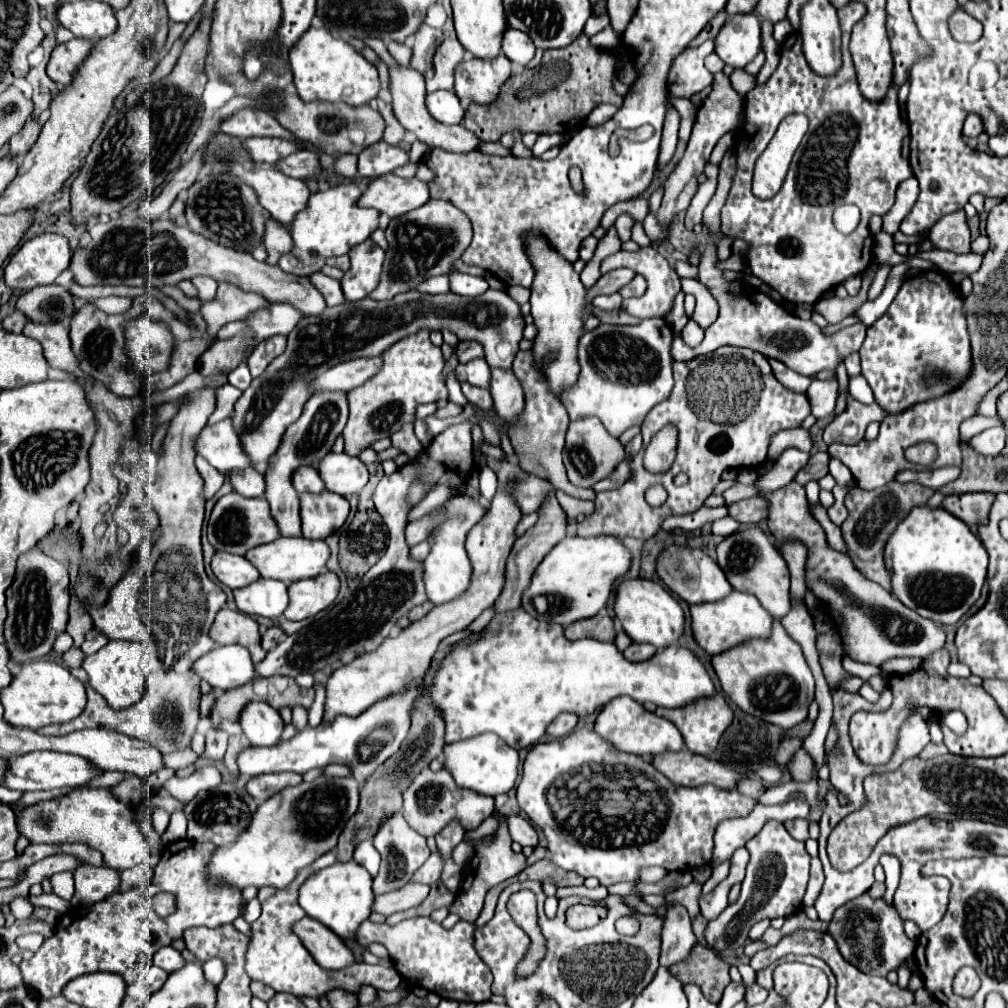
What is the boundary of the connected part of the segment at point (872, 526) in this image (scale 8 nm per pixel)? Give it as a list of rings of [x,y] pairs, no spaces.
[[[890,482],[884,488],[876,488],[876,490],[860,490],[858,486],[852,488],[844,500],[846,508],[848,508],[848,518],[844,520],[842,528],[842,538],[846,542],[848,548],[848,556],[852,560],[852,564],[872,582],[882,584],[888,592],[892,592],[892,582],[890,582],[890,572],[884,564],[884,544],[888,542],[888,536],[892,536],[892,532],[896,530],[896,526],[900,524],[900,520],[904,520],[904,516],[908,516],[908,512],[914,506],[922,506],[928,502],[928,498],[934,492],[918,482]]]

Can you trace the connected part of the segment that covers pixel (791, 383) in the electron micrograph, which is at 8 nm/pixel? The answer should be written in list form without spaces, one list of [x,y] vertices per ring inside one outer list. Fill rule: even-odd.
[[[776,358],[770,360],[770,366],[772,366],[772,370],[774,370],[776,380],[778,380],[782,386],[792,388],[794,392],[806,392],[806,390],[808,390],[810,382],[812,382],[808,376],[802,376],[802,374],[798,374],[798,372],[790,370],[788,366],[784,366],[784,364],[782,364],[780,360],[776,360]]]

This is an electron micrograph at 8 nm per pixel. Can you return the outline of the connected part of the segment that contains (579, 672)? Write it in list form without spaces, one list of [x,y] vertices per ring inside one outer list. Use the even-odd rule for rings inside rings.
[[[522,608],[494,616],[488,624],[488,630],[484,632],[484,638],[478,644],[474,642],[470,646],[452,650],[452,656],[444,658],[436,680],[432,682],[432,686],[426,688],[426,692],[432,696],[432,702],[444,712],[448,744],[484,732],[494,732],[516,750],[536,744],[560,712],[576,712],[580,718],[584,718],[598,706],[604,706],[618,696],[630,696],[640,704],[654,702],[662,708],[682,708],[684,704],[692,704],[700,698],[716,696],[716,688],[706,668],[688,648],[674,644],[658,650],[656,656],[652,656],[652,660],[646,660],[644,664],[632,664],[618,652],[614,642],[600,642],[592,638],[570,642],[566,640],[564,628],[560,624],[536,620]]]

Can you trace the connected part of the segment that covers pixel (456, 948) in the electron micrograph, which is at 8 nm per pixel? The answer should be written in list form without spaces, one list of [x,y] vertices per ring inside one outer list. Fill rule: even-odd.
[[[426,916],[426,918],[410,918],[394,926],[388,926],[386,922],[374,924],[366,920],[358,928],[356,938],[364,946],[368,946],[370,942],[384,944],[394,962],[394,968],[410,988],[420,986],[438,996],[444,996],[446,1000],[478,1004],[488,1002],[492,996],[490,990],[492,972],[474,948],[474,932],[476,924],[472,922],[460,920],[454,928],[446,930],[442,924]]]

